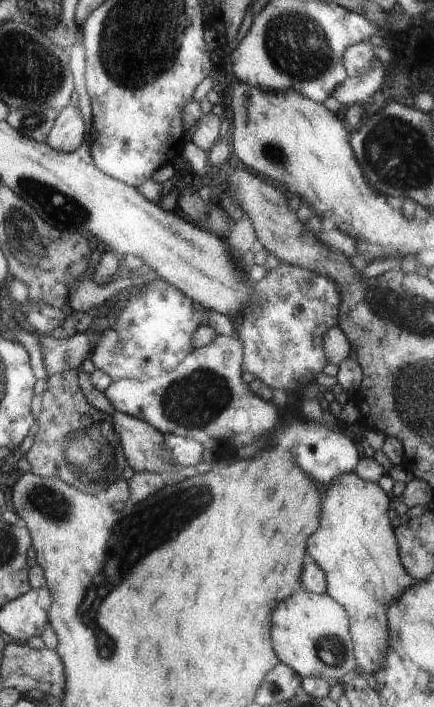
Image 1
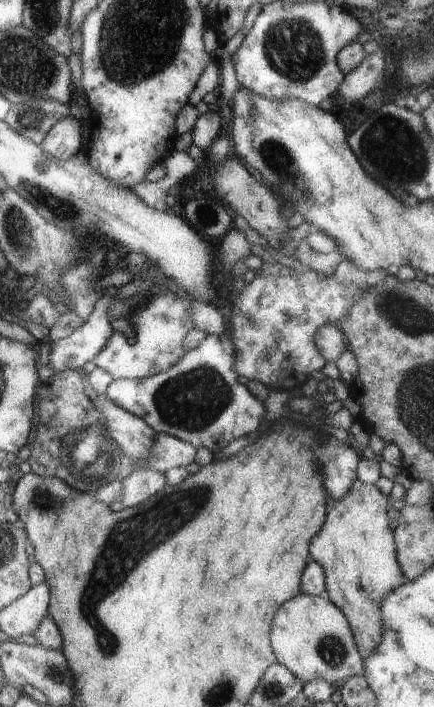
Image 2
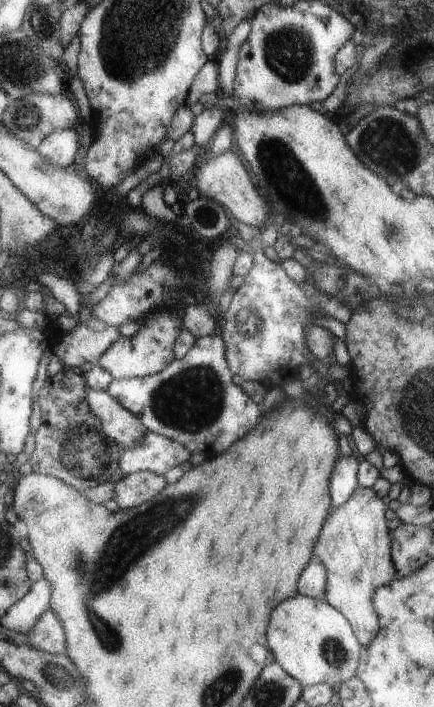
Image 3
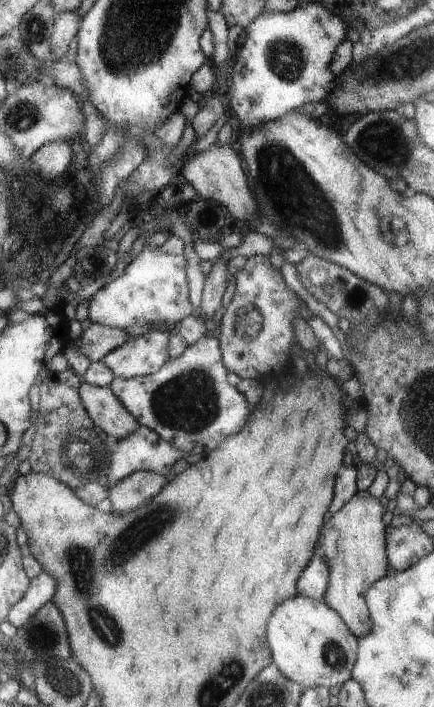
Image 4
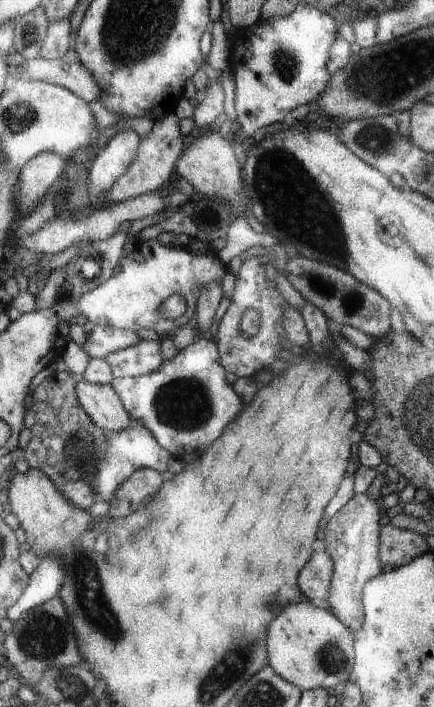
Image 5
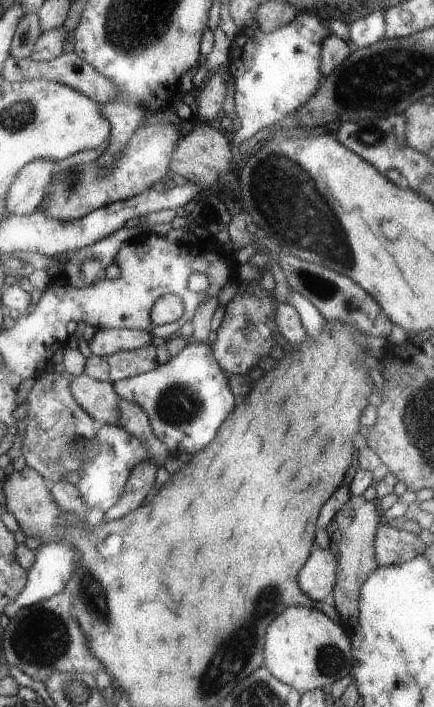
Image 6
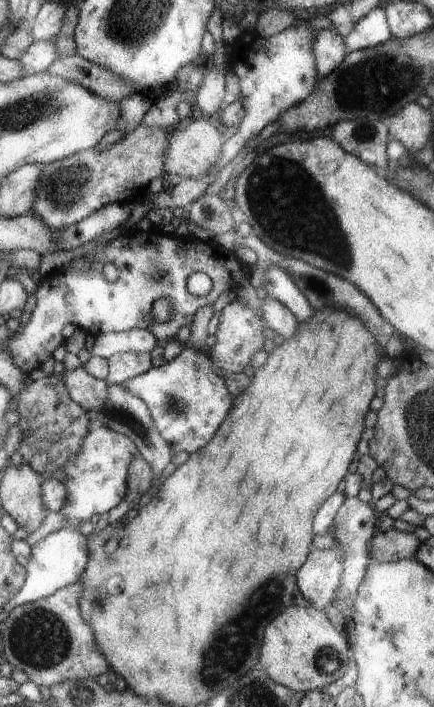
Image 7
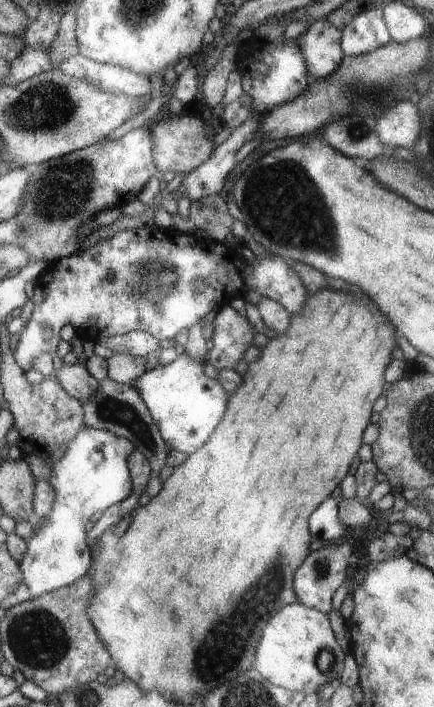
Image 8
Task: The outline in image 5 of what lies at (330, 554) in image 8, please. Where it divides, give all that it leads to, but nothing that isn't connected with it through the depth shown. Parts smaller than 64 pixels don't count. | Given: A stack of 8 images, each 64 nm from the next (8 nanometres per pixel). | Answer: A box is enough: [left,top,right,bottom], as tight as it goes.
[297,552,331,598]

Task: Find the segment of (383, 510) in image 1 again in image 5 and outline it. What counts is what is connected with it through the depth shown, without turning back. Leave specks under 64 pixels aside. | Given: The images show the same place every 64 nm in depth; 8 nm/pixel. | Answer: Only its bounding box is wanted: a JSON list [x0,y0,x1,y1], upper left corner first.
[323,493,382,630]

